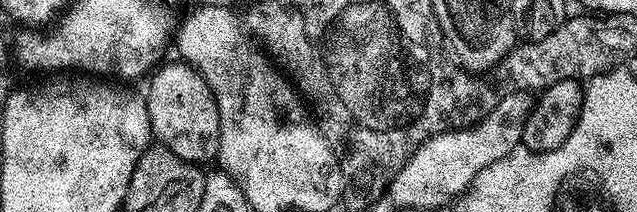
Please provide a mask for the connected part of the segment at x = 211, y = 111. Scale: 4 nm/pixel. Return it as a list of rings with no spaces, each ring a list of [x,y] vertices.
[[[176,61],[176,63],[164,62],[150,76],[151,88],[145,91],[147,101],[147,112],[151,118],[151,130],[154,138],[162,146],[168,147],[169,150],[177,153],[179,157],[189,160],[196,165],[206,164],[206,159],[214,160],[219,153],[219,110],[215,94],[212,93],[211,87],[203,79],[203,74],[196,71],[189,63]]]

